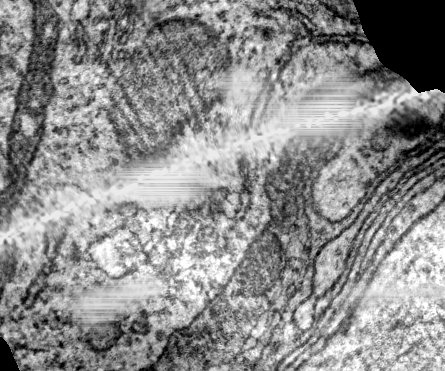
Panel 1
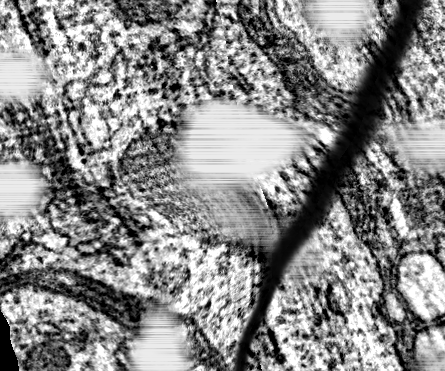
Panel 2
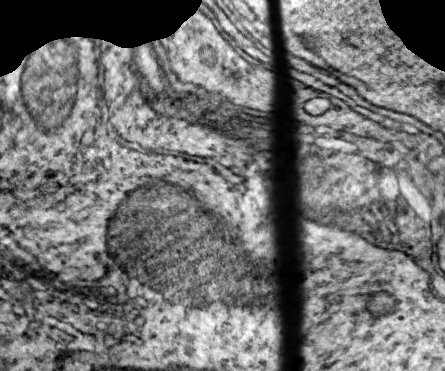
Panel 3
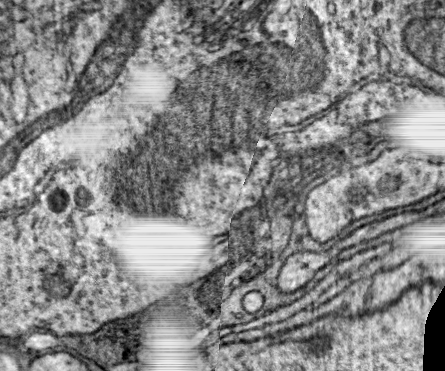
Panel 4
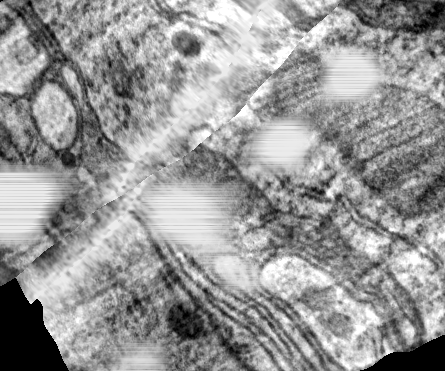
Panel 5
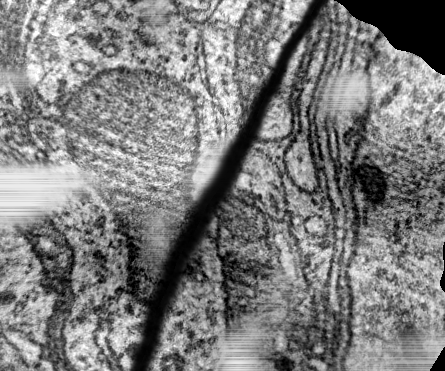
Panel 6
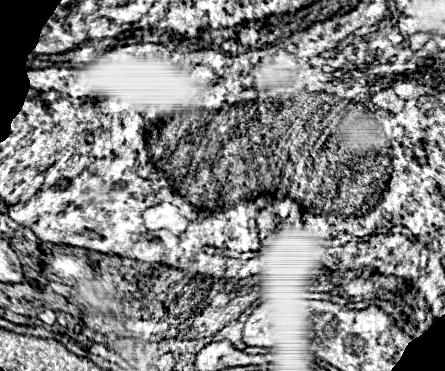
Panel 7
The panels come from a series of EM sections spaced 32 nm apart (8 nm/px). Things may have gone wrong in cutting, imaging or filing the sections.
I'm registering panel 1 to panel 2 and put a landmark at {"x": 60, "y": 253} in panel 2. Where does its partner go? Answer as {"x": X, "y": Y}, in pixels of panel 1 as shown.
{"x": 71, "y": 16}

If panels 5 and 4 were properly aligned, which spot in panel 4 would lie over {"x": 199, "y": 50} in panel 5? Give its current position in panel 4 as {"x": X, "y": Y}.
{"x": 65, "y": 191}

